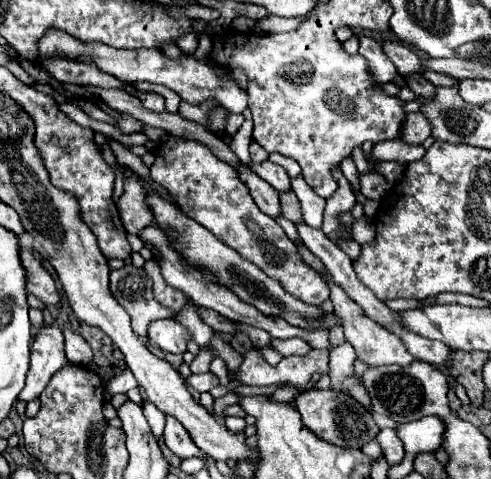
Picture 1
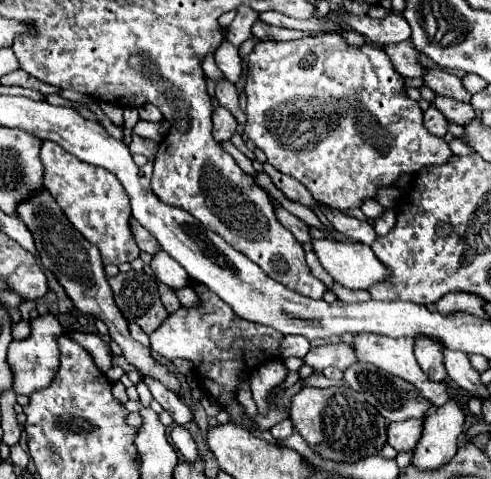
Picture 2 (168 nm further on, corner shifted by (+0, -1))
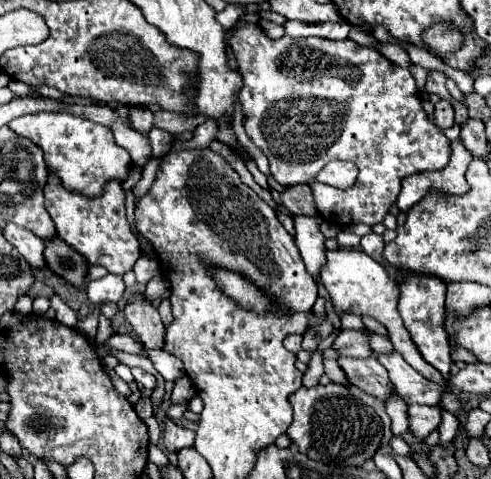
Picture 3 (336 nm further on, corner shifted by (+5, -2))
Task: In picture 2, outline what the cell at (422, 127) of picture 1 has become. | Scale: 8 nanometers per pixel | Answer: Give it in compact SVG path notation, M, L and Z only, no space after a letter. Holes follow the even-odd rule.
M428 107L428 111L424 111L424 127L436 137L444 137L446 135L446 117L436 107Z

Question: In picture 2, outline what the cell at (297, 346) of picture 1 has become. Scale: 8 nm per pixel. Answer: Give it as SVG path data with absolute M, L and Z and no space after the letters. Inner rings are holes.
M284 335L280 343L280 357L304 357L310 351L310 341L306 337L288 337Z

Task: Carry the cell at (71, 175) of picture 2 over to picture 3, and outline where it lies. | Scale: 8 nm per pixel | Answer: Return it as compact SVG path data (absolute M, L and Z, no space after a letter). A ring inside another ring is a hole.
M49 174L49 182L45 186L45 208L57 226L57 236L69 246L75 246L89 264L99 264L111 274L123 276L141 256L139 242L131 234L125 218L125 194L119 182L109 182L101 198L89 200L83 194L65 190L59 180Z

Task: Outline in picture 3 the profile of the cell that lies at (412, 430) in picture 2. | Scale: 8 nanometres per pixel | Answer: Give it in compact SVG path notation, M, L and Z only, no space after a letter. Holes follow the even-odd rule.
M423 404L409 406L409 422L413 434L417 438L427 438L439 426L441 414L443 414L441 406L423 406Z

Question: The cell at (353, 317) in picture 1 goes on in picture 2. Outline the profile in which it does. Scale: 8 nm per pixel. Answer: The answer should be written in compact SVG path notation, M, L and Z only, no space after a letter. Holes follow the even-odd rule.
M356 335L356 341L354 341L354 351L356 351L356 357L358 361L364 361L364 363L372 363L392 375L398 375L410 383L414 383L414 387L434 405L434 407L440 407L444 405L446 401L450 401L448 397L448 385L444 383L430 383L428 377L422 373L422 369L418 367L416 359L414 359L414 339L410 337L400 337L400 339L392 339L392 337L376 337L376 335Z

